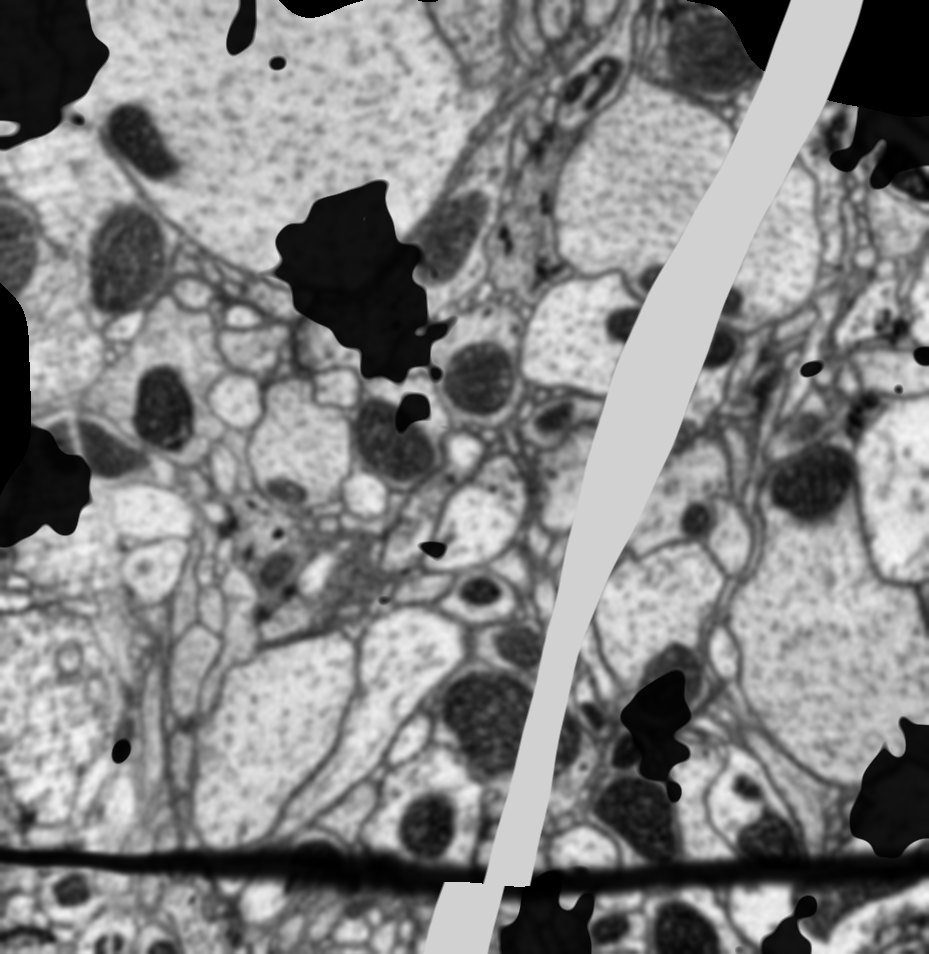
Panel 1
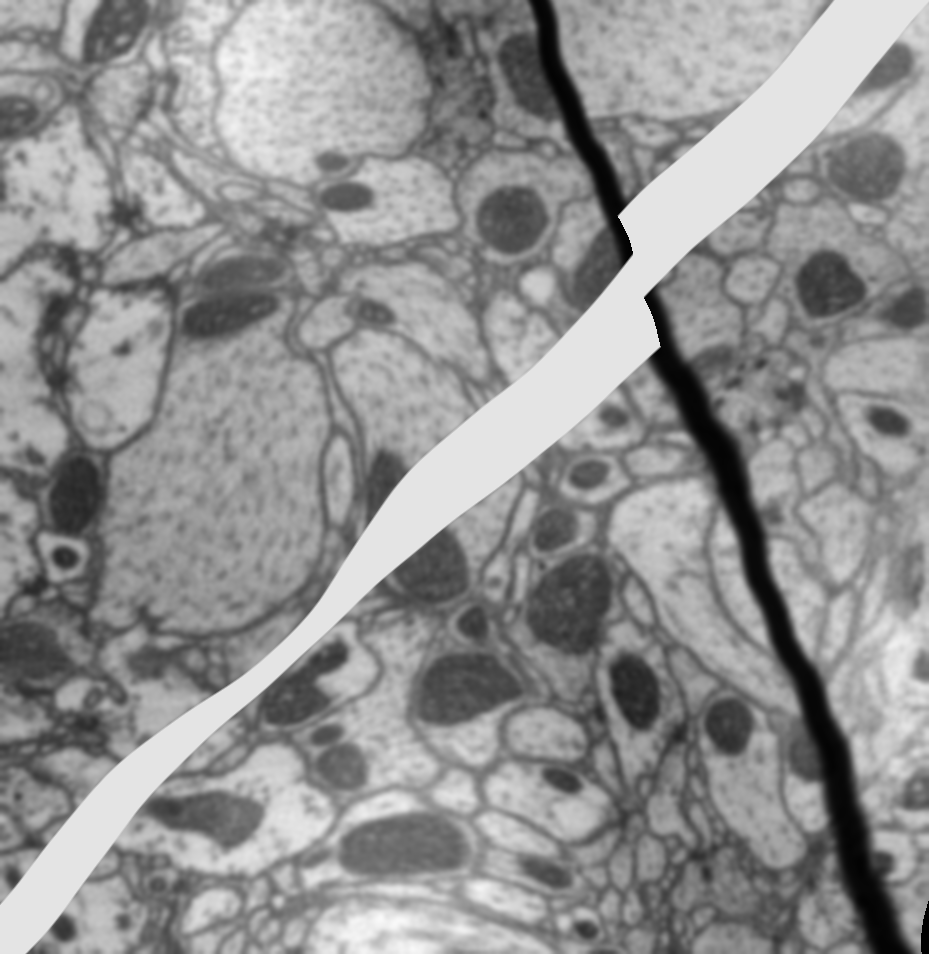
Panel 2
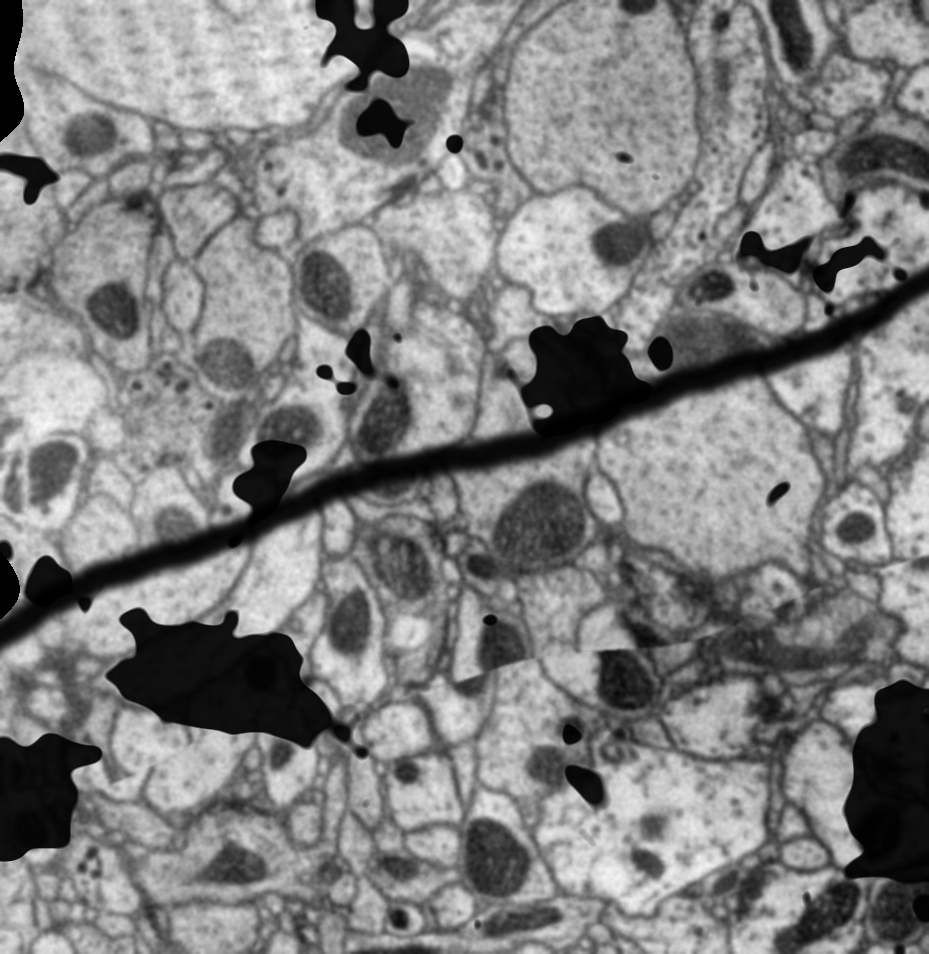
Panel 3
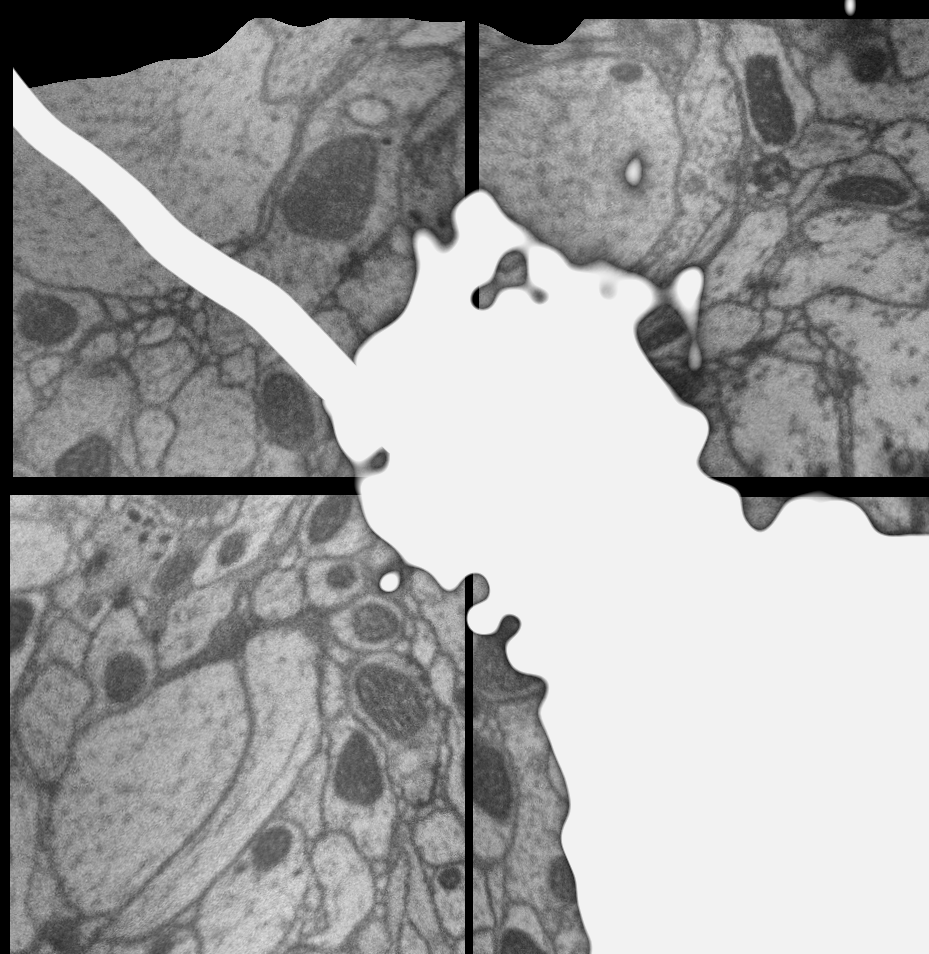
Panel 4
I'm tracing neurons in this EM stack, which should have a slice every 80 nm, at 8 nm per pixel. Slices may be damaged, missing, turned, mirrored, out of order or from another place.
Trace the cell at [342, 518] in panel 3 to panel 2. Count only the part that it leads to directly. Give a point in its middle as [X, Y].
[640, 606]

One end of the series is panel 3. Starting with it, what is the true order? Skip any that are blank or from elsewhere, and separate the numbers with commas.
3, 4, 2, 1

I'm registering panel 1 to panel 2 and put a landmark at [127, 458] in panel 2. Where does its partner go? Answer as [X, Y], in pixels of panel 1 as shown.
[900, 602]

